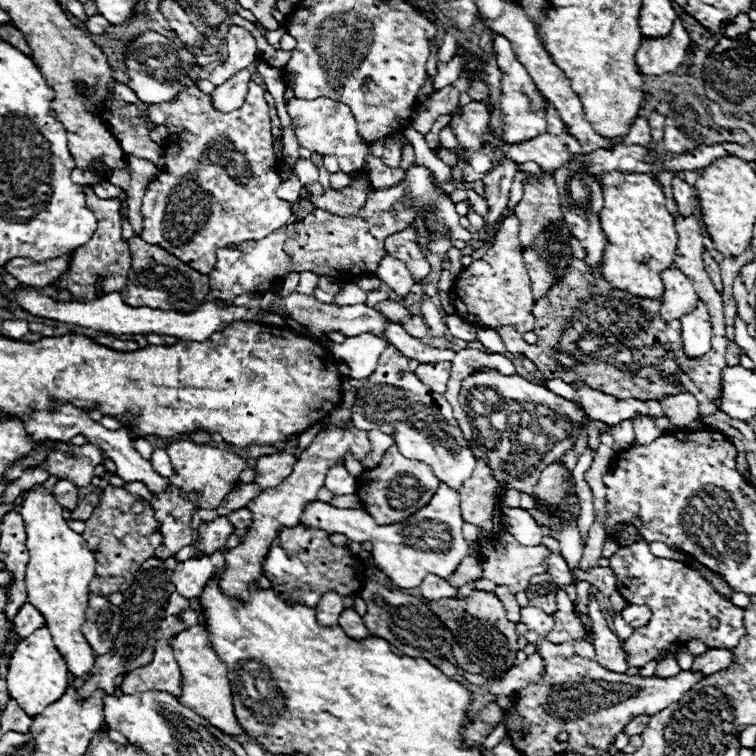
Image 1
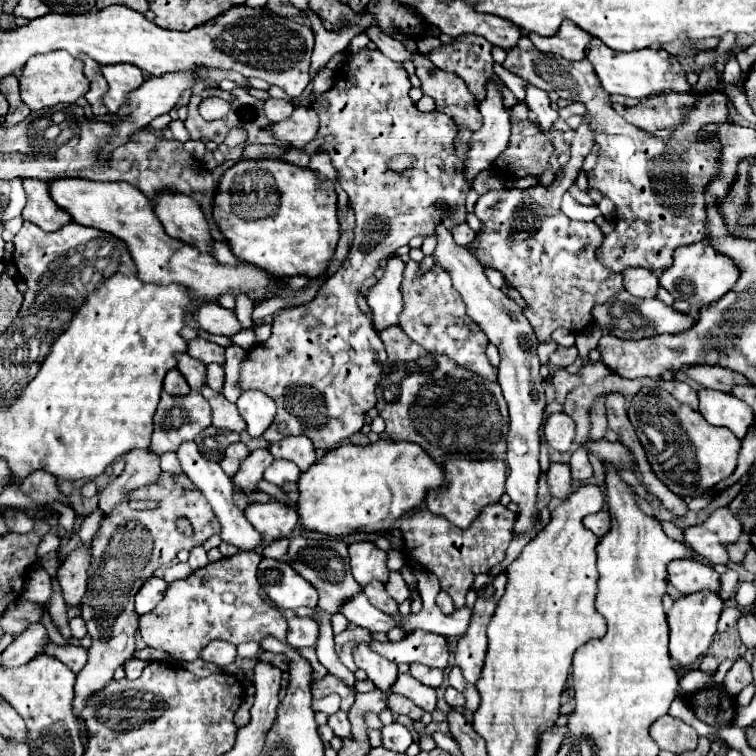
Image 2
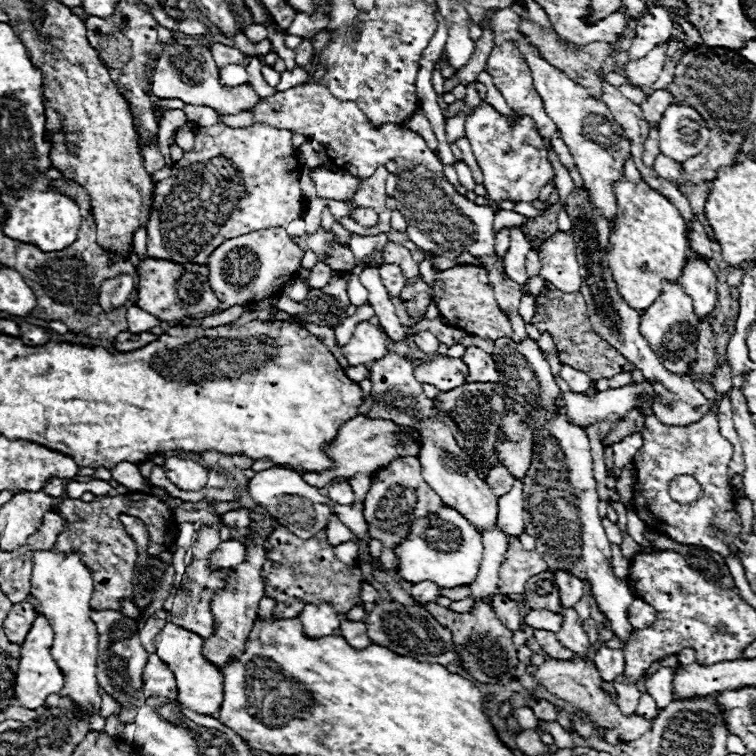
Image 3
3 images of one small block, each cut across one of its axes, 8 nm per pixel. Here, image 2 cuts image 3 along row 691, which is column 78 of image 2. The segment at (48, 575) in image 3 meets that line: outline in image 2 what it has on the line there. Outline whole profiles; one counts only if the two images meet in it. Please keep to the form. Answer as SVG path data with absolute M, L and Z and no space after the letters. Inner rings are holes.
M64 50L32 56L26 62L24 72L20 74L20 96L30 110L42 110L48 106L56 106L60 102L74 104L88 90L90 90L90 80L84 76L84 64L72 58Z

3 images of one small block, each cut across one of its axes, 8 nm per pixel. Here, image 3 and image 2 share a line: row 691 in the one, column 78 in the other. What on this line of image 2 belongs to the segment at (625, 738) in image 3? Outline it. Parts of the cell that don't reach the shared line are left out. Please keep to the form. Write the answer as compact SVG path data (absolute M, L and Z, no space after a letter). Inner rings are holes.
M90 546L76 548L66 556L58 570L58 580L62 588L62 596L68 606L80 604L82 596L86 592L86 582L88 582L88 566L90 566Z

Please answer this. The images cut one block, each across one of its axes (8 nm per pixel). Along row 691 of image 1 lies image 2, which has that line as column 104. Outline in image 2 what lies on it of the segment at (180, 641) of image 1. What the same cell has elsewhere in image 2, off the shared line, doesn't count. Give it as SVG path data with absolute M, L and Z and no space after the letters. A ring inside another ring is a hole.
M64 178L48 180L48 190L52 200L66 210L74 222L82 226L92 226L110 232L126 242L132 260L138 268L138 278L152 284L184 284L190 288L196 300L218 300L222 294L248 294L252 300L260 300L270 292L278 292L274 286L274 276L260 268L250 266L224 266L212 256L196 252L196 248L172 240L160 220L154 214L152 202L132 184L124 182L94 182L86 178Z

